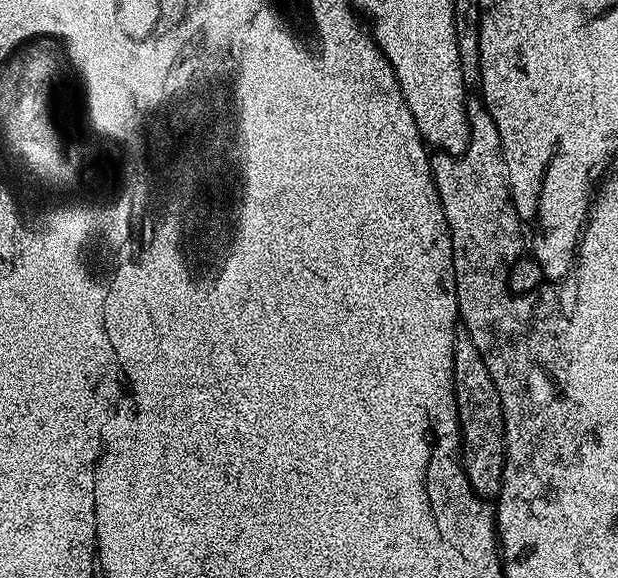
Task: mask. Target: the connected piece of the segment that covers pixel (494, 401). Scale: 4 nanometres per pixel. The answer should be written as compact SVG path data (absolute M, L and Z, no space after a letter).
M456 330L454 345L454 367L452 368L453 389L456 397L457 421L461 431L460 461L464 476L472 487L472 492L483 500L493 500L501 491L503 479L504 417L501 411L500 396L494 387L490 371L477 356L465 333Z

